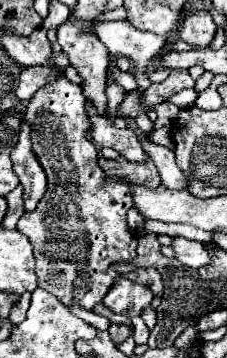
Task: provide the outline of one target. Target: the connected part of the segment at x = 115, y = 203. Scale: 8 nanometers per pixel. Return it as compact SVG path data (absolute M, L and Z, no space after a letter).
M58 75L52 83L46 83L34 93L34 97L30 99L26 107L24 119L32 127L32 149L48 177L48 191L40 199L36 211L24 213L18 221L18 231L26 235L34 247L38 285L46 289L48 293L56 295L60 303L64 303L66 307L82 307L86 311L92 311L104 299L106 291L112 289L112 283L118 277L126 277L130 281L146 285L154 291L156 297L162 297L162 291L164 291L162 275L154 267L148 267L148 269L138 267L136 271L122 273L122 275L110 269L112 263L118 263L118 261L130 263L136 257L138 237L134 237L126 221L126 213L132 207L132 195L128 195L126 183L108 179L98 167L98 149L90 141L86 99L82 95L80 85L68 81L64 75Z

